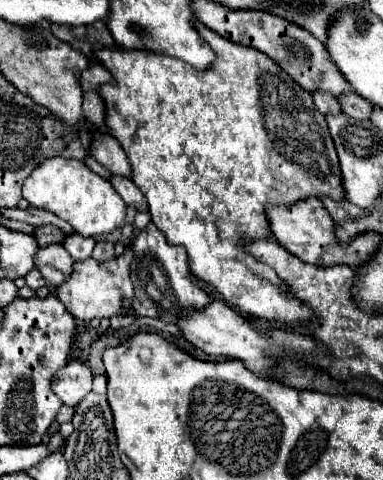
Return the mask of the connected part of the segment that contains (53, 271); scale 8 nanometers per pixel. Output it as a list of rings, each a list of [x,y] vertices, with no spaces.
[[[49,244],[37,250],[35,266],[47,280],[47,286],[57,288],[73,270],[73,258],[61,244]]]

